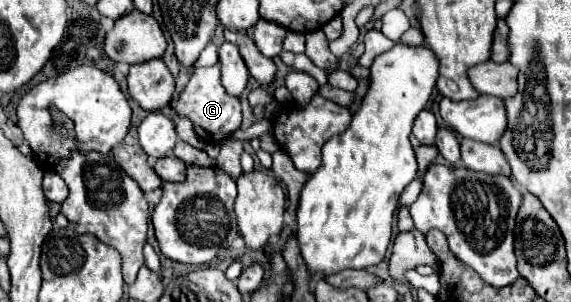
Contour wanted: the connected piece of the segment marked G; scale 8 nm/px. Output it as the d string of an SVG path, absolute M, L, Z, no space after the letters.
M197 67L191 75L191 81L187 83L187 87L183 89L183 93L179 95L179 99L175 101L175 109L185 115L191 117L197 135L205 141L205 143L219 143L225 137L229 137L233 131L239 129L241 125L241 105L239 105L239 97L233 97L225 91L225 87L221 85L221 73L219 67Z

